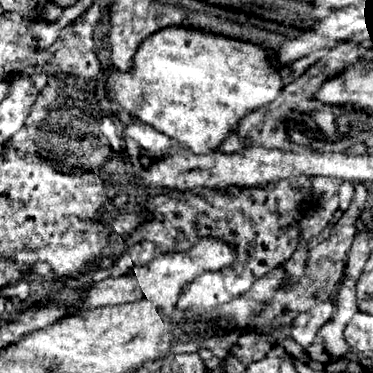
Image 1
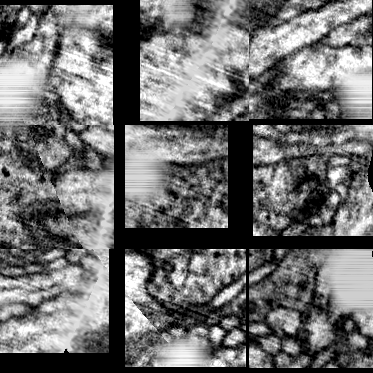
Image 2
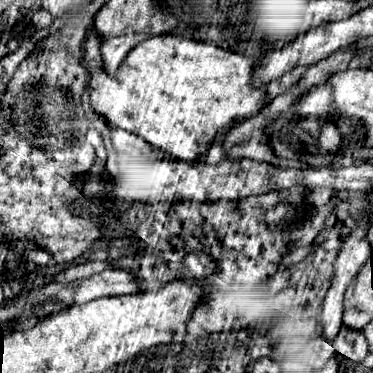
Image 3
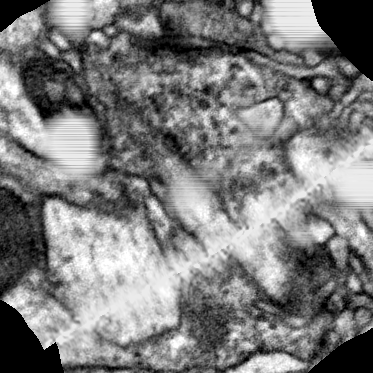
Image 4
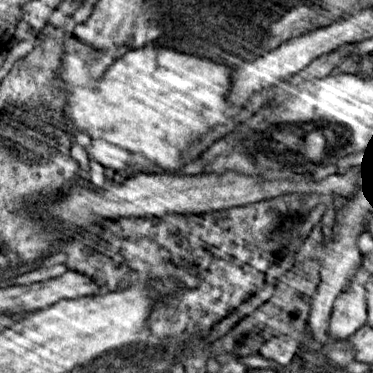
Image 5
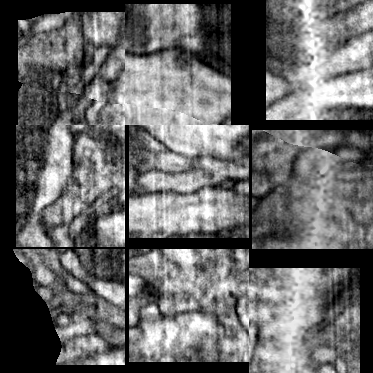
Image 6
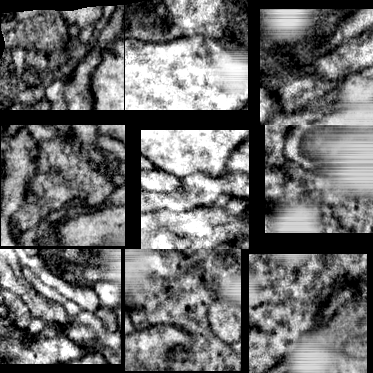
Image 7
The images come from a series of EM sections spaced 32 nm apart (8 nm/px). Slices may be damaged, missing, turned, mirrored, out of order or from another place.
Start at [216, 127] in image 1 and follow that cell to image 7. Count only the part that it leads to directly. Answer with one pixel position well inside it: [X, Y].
[169, 99]

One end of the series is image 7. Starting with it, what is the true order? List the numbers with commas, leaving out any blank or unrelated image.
7, 6, 4, 2, 5, 3, 1

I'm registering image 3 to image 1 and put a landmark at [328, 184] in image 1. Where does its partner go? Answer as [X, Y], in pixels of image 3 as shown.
[316, 195]

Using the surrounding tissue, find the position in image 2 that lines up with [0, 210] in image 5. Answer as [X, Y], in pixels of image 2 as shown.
[10, 220]

